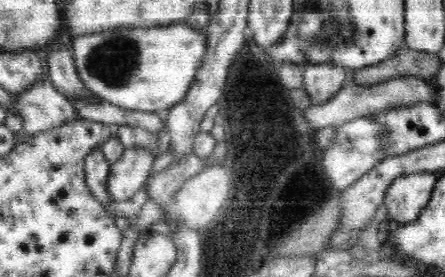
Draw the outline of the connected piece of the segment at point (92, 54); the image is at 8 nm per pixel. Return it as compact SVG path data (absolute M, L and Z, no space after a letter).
M188 23L154 28L114 28L104 33L92 33L76 37L73 41L73 58L80 79L100 100L114 103L118 107L144 111L170 109L183 100L188 89L198 79L204 56L207 56L208 33L194 31Z

